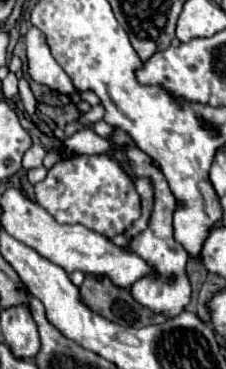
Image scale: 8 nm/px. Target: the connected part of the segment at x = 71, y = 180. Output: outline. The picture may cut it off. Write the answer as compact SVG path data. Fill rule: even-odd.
M107 152L71 156L57 162L47 178L35 184L35 202L59 224L83 224L107 238L125 234L141 216L141 198L135 190L133 178Z

